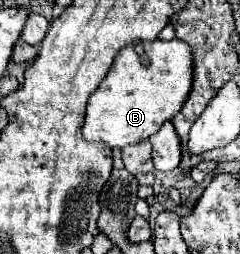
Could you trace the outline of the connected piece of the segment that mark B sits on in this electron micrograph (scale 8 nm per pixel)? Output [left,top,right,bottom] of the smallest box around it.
[82,41,192,149]

